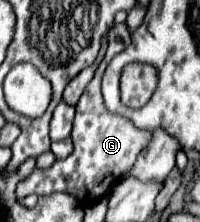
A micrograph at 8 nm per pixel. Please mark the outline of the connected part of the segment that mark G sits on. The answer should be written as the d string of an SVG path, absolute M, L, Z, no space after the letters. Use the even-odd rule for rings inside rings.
M125 22L115 24L109 30L107 54L103 62L99 64L95 78L89 82L89 86L85 88L77 104L77 114L75 114L73 132L71 132L75 150L65 160L57 160L49 168L33 168L33 172L17 184L17 198L25 198L29 194L41 196L41 194L53 194L53 192L69 192L81 204L103 198L119 182L123 172L127 172L135 164L135 158L139 156L143 144L149 144L149 132L141 132L131 120L109 112L103 104L101 76L109 60L115 56L115 52L121 52L123 46L129 46L129 28Z

